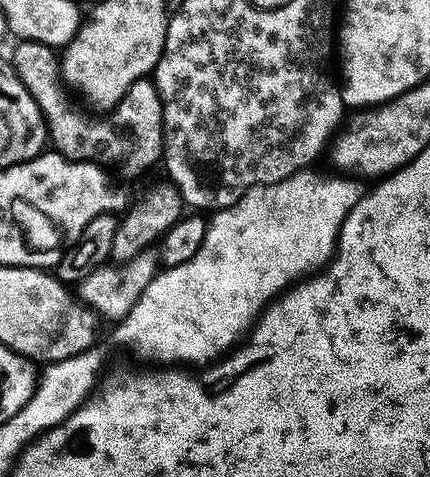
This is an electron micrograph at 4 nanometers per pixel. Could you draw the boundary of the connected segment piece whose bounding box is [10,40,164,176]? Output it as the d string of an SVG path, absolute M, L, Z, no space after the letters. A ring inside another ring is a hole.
M16 40L13 45L10 53L12 68L22 86L30 90L34 102L38 102L40 113L48 124L51 147L61 156L67 160L87 160L101 166L113 164L128 176L142 175L155 160L157 163L163 157L164 107L151 79L134 82L116 107L105 115L108 116L105 120L91 120L68 101L69 93L62 83L57 49L29 40Z

